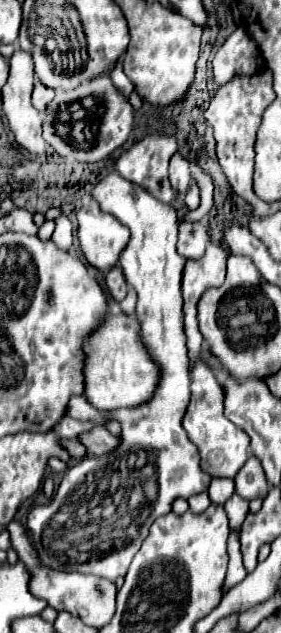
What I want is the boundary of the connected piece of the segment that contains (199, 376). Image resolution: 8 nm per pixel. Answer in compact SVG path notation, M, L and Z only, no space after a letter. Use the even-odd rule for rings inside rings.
M197 361L191 373L191 401L187 413L183 417L183 427L189 439L197 445L201 457L201 469L211 477L229 477L233 479L235 473L245 465L249 457L249 437L237 425L233 425L223 415L223 387L215 379L213 371Z

